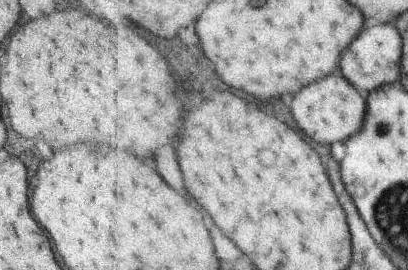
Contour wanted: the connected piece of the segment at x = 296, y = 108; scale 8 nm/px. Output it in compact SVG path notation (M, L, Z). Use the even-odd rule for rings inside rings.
M329 75L317 83L304 87L294 95L292 112L297 124L310 138L320 144L346 144L365 127L369 114L368 98L358 90L345 76Z

